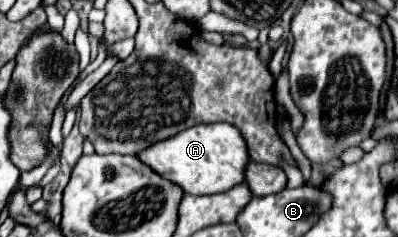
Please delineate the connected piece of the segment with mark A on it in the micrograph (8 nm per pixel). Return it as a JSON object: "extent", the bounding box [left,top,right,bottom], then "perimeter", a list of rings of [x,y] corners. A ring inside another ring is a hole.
{"extent":[136,124,250,196],"perimeter":[[[208,124],[182,130],[164,142],[152,144],[148,150],[140,150],[136,158],[140,158],[140,162],[160,174],[164,180],[180,186],[184,194],[192,196],[226,192],[244,182],[244,168],[250,160],[244,138],[234,130],[234,126],[228,124]]]}

